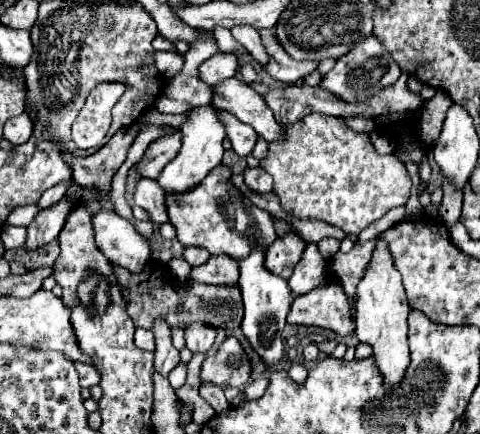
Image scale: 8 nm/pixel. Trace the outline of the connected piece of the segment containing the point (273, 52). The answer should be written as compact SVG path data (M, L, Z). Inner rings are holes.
M261 30L261 38L265 42L265 48L269 50L267 72L273 78L293 84L297 78L309 76L311 72L317 70L319 62L297 62L285 50L281 50L281 44L273 38L273 30Z

